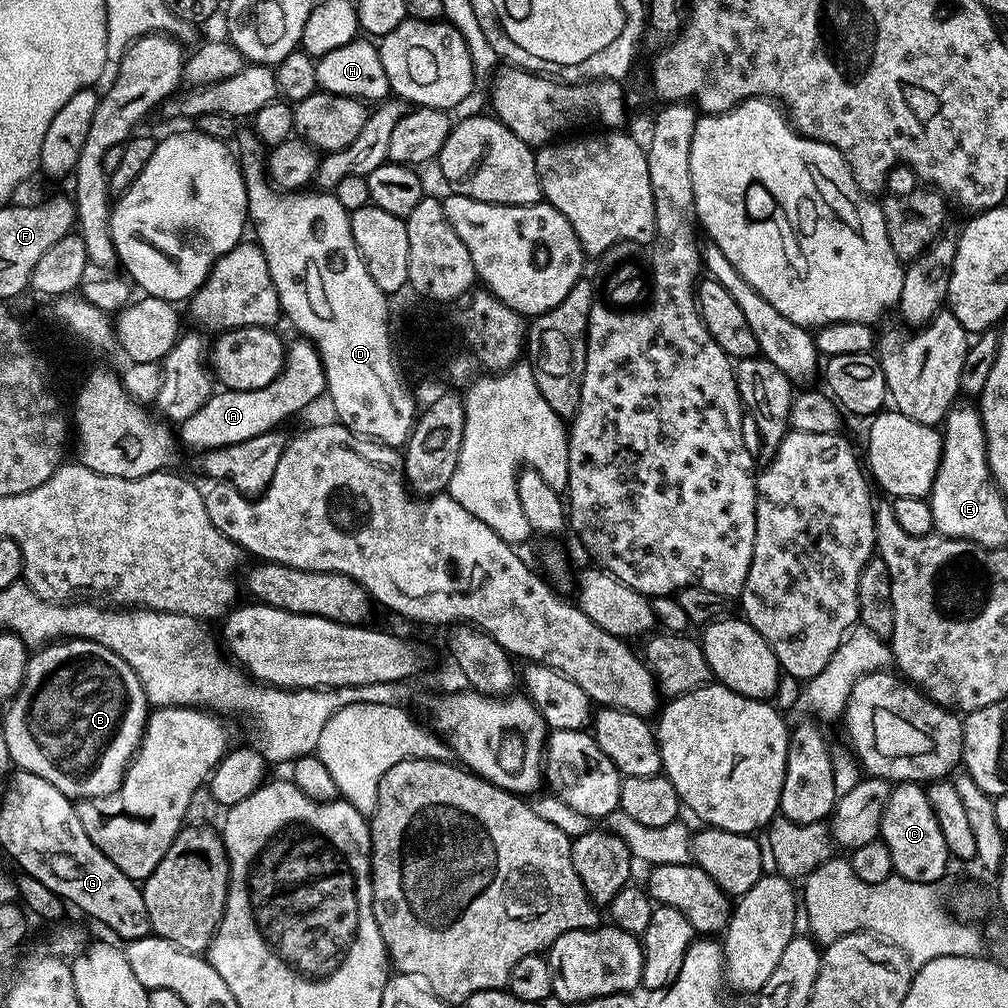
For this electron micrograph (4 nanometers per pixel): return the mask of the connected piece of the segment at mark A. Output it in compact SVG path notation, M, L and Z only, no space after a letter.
M296 338L293 344L287 345L284 369L280 371L278 378L274 378L274 382L270 382L270 386L245 392L217 391L197 412L190 414L190 418L179 425L179 443L183 447L185 444L186 447L193 448L196 454L203 454L215 448L246 442L246 438L258 438L258 434L279 429L283 420L300 414L304 406L325 392L324 367L316 353L316 347L309 340Z

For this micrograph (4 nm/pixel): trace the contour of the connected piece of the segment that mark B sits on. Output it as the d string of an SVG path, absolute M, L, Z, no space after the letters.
M65 638L59 642L49 642L29 655L28 669L26 670L26 678L22 682L22 690L18 690L16 697L5 708L8 709L4 712L2 731L6 734L6 750L8 751L9 761L17 769L29 771L30 774L36 774L39 778L46 779L54 787L57 787L62 794L71 797L76 802L98 798L118 790L118 786L128 769L128 763L132 761L137 748L140 746L140 739L144 736L144 727L148 724L150 711L148 696L144 692L142 682L136 677L132 667L124 659L118 654L106 650L106 646L95 644L92 640L74 640L71 638Z

